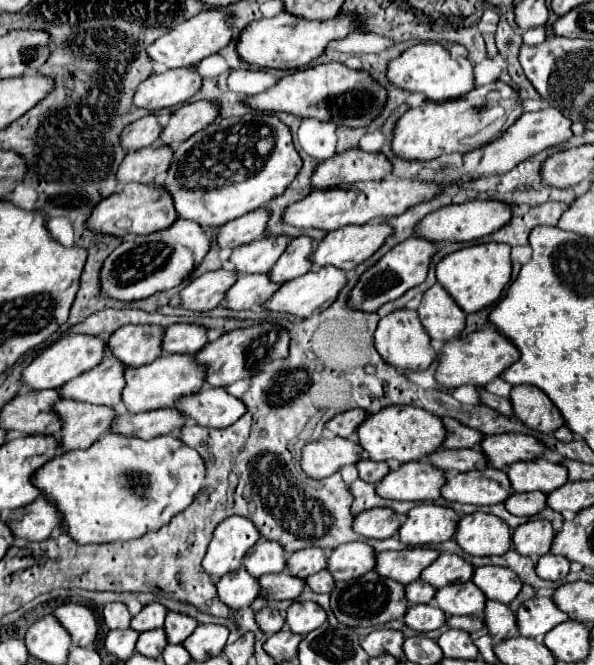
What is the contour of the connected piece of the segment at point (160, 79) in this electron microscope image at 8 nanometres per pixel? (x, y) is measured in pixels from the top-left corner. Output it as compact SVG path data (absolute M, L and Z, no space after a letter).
M195 66L173 68L161 74L149 76L139 84L135 94L135 106L147 110L171 108L187 102L195 92L199 92L203 84L203 76Z

